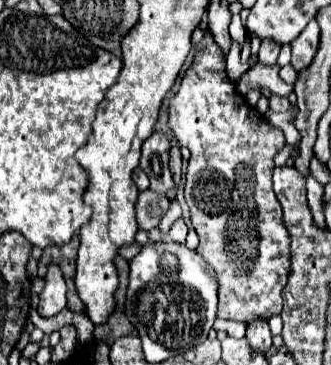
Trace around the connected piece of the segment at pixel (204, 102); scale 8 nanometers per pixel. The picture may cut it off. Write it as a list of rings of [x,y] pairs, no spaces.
[[[216,44],[204,46],[194,56],[178,94],[170,100],[170,128],[180,146],[190,150],[186,168],[186,202],[192,214],[192,226],[200,238],[198,254],[218,272],[218,318],[248,324],[256,318],[270,318],[282,310],[282,290],[290,274],[290,234],[282,224],[282,206],[272,190],[274,156],[284,148],[284,134],[272,126],[246,98],[236,90],[226,74],[226,56]]]

